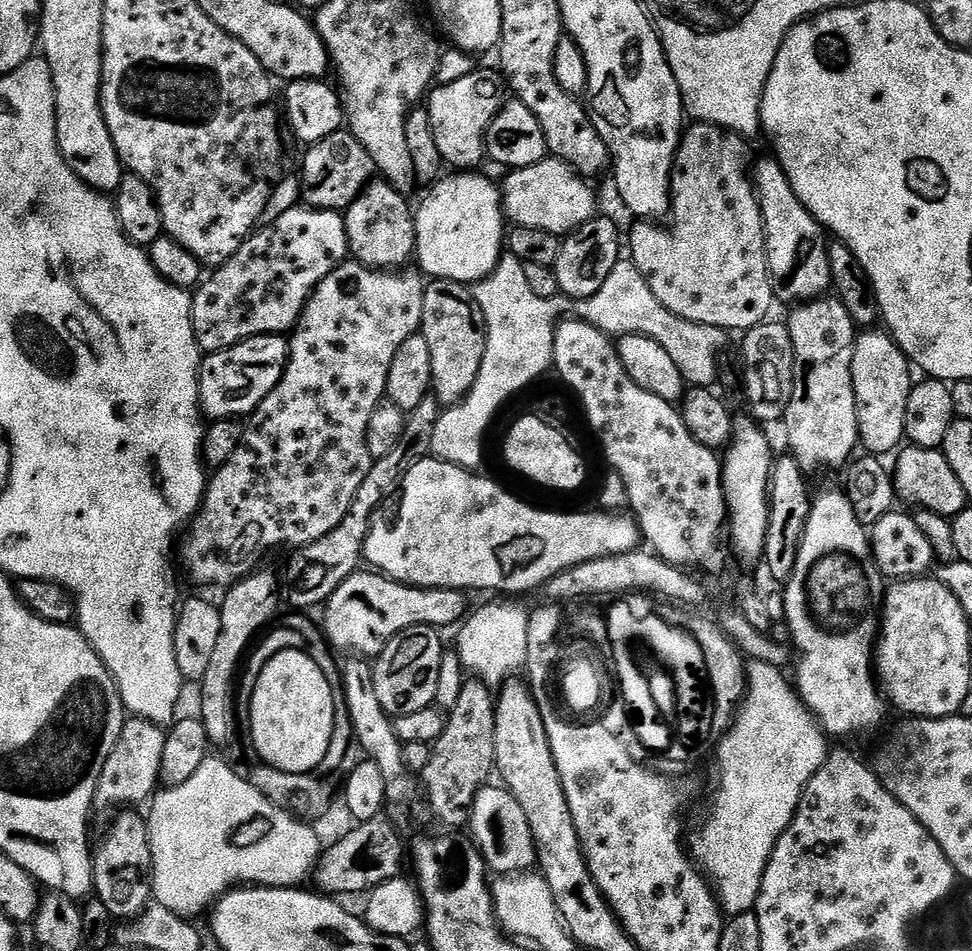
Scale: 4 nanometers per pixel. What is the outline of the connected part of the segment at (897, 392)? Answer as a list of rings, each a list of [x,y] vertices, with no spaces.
[[[864,330],[856,337],[856,344],[852,348],[852,381],[854,382],[860,444],[865,453],[884,458],[887,457],[887,452],[895,453],[905,443],[906,402],[910,398],[910,390],[914,383],[914,377],[912,377],[914,368],[907,354],[896,345],[896,341],[887,331],[876,331]]]

